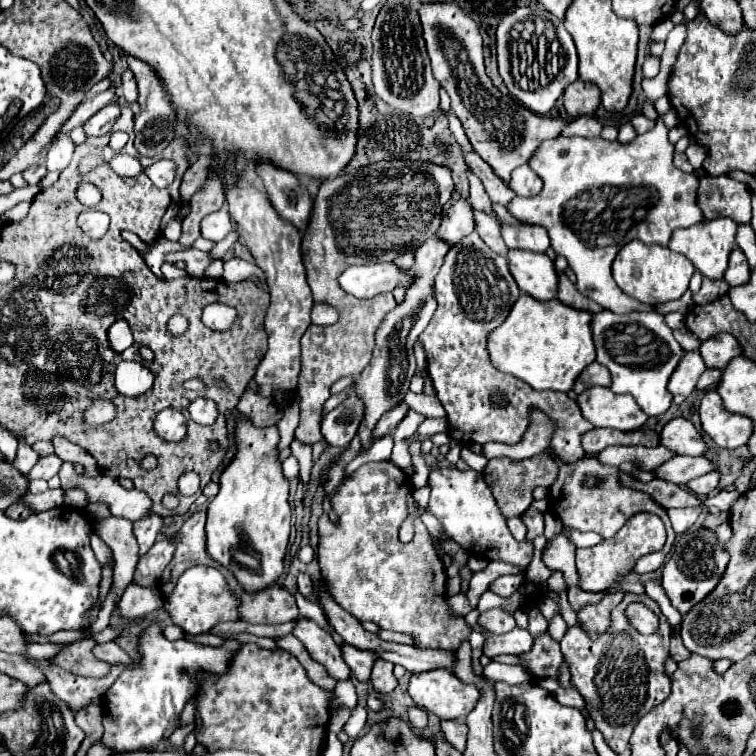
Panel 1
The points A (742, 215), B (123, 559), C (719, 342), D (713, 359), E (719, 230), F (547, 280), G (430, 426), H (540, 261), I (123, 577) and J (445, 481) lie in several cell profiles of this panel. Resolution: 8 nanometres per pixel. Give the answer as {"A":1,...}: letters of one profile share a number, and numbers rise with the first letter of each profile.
{"A":1,"B":2,"C":3,"D":3,"E":4,"F":5,"G":6,"H":5,"I":2,"J":7}

